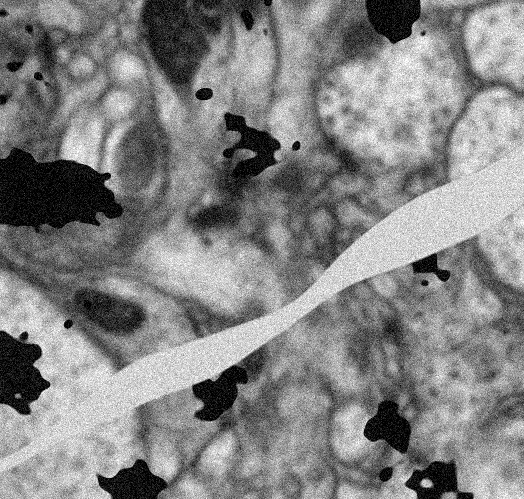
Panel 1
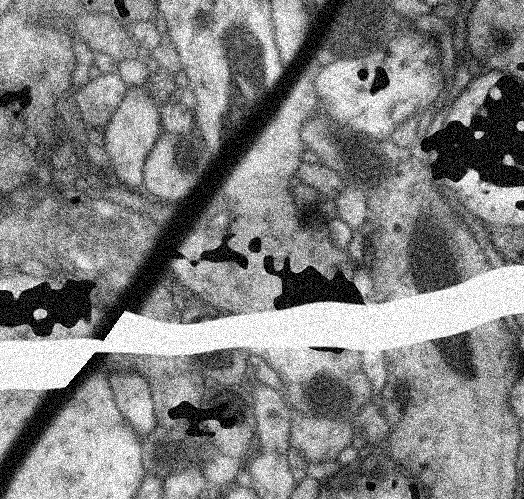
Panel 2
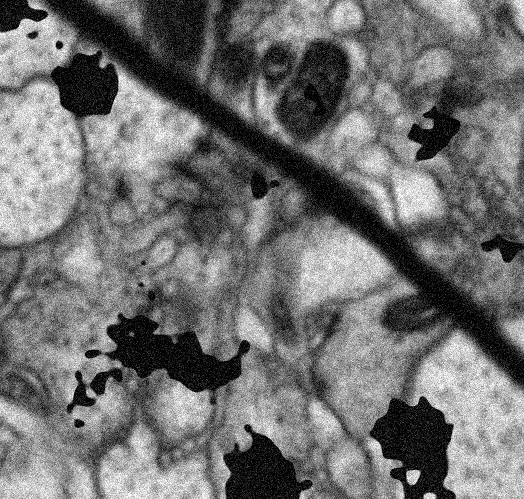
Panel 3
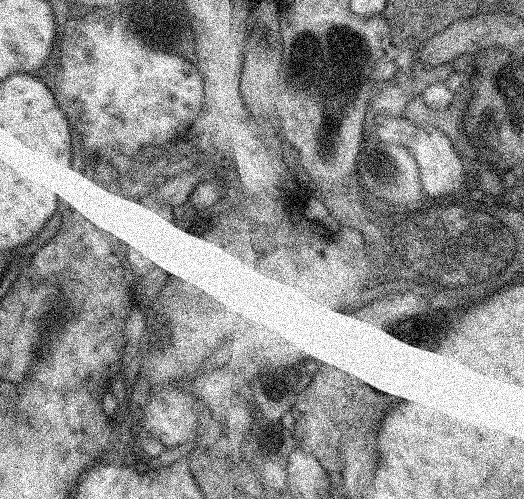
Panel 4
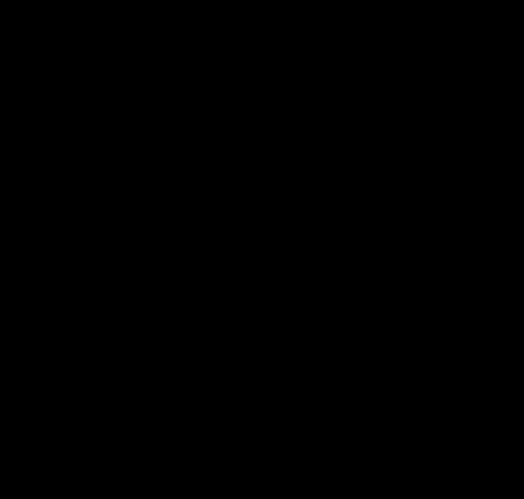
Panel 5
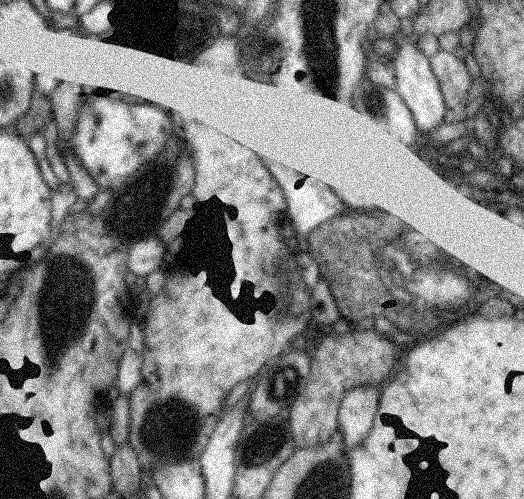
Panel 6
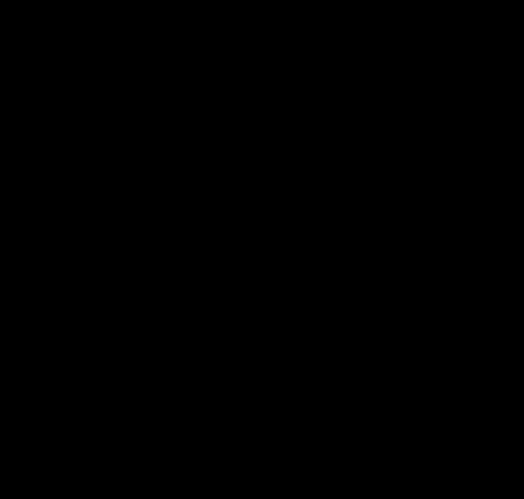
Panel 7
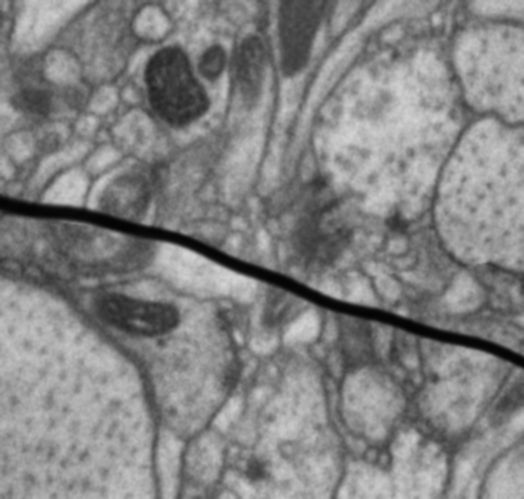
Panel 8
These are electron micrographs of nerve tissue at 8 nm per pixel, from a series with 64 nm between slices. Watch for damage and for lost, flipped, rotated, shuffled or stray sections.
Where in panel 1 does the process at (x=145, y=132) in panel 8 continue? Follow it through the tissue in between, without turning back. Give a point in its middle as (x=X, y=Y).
(x=126, y=69)

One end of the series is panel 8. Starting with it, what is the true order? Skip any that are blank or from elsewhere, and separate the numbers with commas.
8, 3, 1, 4, 2, 6

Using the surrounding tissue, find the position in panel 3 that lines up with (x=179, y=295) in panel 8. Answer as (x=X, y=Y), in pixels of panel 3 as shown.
(x=382, y=292)

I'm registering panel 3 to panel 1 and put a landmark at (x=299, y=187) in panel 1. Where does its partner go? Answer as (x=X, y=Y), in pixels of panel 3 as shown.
(x=232, y=185)

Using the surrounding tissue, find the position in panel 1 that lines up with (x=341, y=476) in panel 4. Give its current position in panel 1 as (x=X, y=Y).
(x=183, y=457)

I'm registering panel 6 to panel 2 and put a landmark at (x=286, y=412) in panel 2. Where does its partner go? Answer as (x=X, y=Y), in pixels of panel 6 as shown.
(x=204, y=455)

